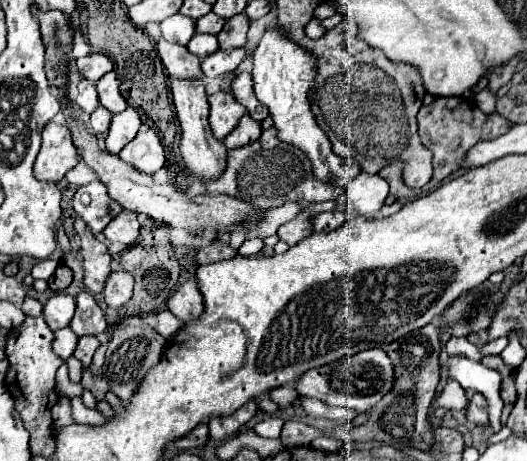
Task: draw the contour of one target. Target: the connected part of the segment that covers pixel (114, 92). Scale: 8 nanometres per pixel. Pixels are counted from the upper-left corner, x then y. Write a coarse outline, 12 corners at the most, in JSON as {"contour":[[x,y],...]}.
{"contour":[[114,71],[98,79],[98,99],[108,111],[128,107]]}

